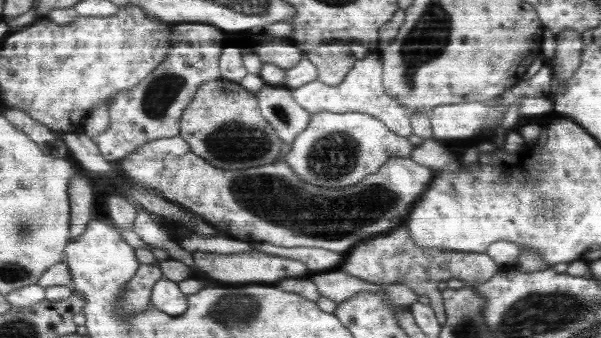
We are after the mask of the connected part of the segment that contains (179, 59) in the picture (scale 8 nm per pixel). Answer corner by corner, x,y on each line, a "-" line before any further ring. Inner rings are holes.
179,22
172,29
171,53
156,71
148,74
140,85
124,90
110,102
110,126
93,140
101,147
104,159
116,162
127,158
140,146
160,138
179,135
184,109
196,95
196,89
206,82
222,79
219,58
222,57
224,30
202,22

